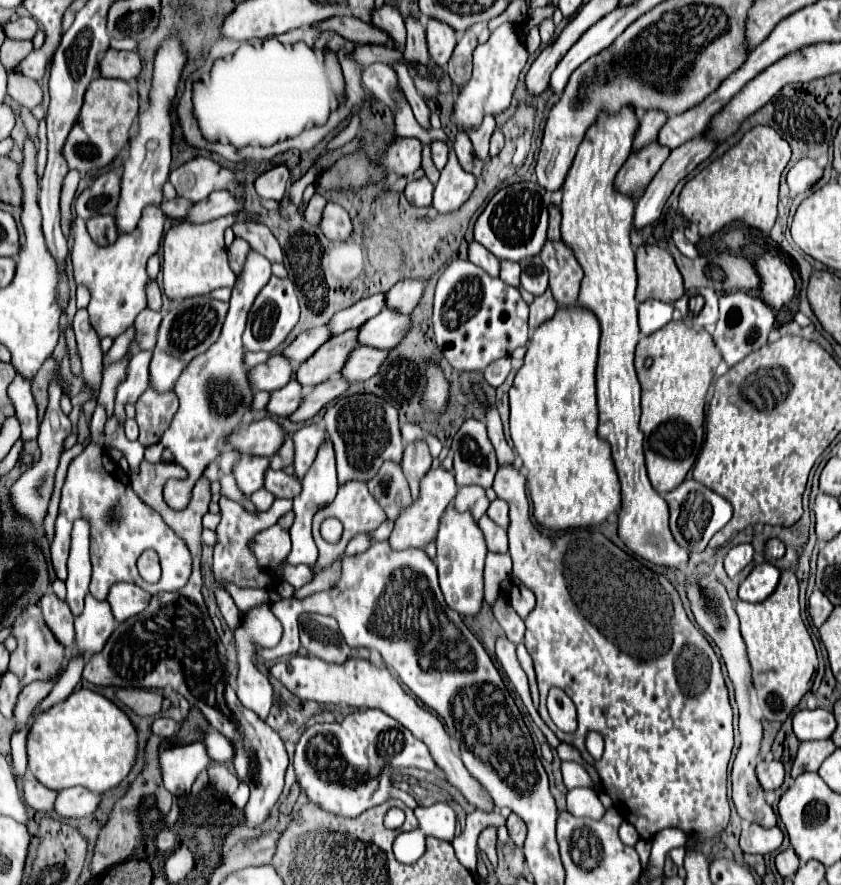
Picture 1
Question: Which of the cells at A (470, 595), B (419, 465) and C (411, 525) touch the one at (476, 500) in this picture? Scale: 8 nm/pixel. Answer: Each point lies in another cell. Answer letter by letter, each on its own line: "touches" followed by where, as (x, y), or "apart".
A: touches (464, 512)
B: apart
C: touches (455, 495)

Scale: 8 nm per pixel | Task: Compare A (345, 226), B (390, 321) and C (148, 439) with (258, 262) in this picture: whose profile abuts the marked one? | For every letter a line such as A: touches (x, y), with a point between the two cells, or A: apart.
A: apart
B: apart
C: touches (173, 416)

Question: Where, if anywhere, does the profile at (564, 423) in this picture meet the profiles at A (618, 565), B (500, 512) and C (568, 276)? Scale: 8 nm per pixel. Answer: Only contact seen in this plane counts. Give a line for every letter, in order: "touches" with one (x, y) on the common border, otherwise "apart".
A: touches (529, 500)
B: apart
C: touches (566, 307)

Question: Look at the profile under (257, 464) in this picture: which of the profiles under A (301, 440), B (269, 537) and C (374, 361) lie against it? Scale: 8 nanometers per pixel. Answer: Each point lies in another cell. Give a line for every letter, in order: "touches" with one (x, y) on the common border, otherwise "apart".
A: apart
B: apart
C: apart

